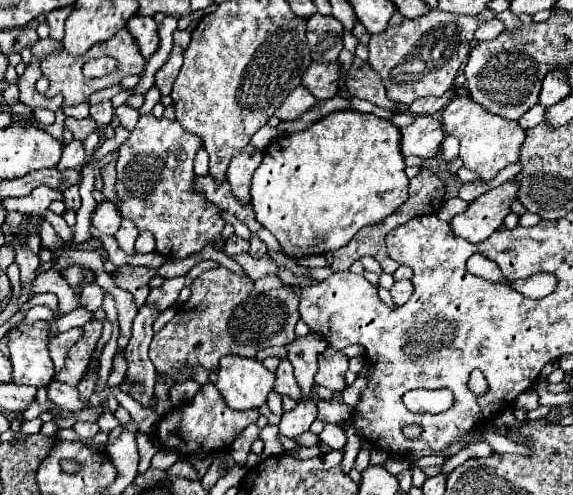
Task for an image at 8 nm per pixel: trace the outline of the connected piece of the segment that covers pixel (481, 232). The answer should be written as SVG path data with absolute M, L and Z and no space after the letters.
M519 178L507 180L499 188L493 188L473 200L467 212L451 220L451 230L469 242L481 242L489 238L511 212L511 202L519 200Z

